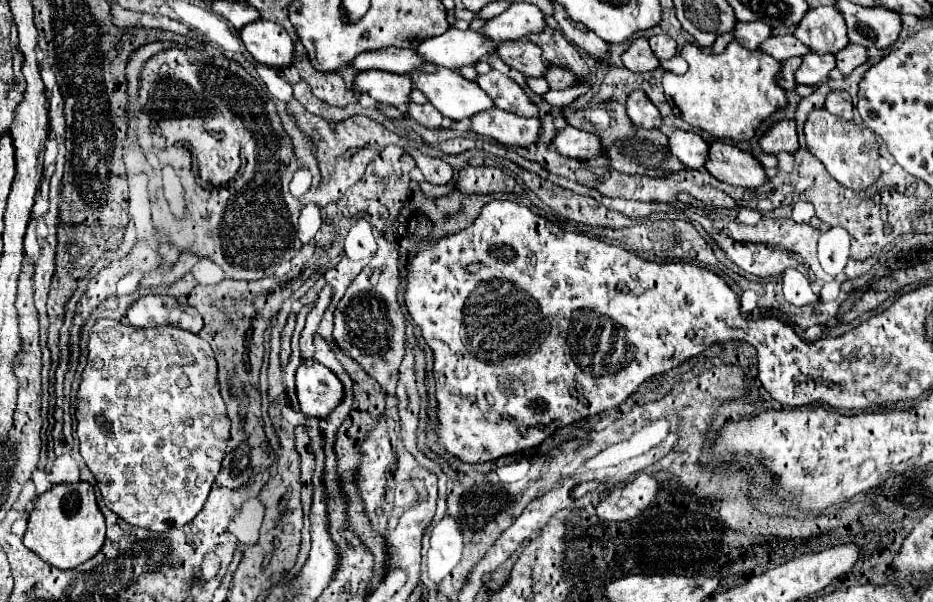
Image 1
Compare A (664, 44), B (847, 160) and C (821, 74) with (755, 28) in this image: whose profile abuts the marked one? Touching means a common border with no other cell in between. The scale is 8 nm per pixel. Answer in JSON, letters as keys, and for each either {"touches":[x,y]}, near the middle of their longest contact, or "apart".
{"A":"apart","B":"apart","C":"apart"}

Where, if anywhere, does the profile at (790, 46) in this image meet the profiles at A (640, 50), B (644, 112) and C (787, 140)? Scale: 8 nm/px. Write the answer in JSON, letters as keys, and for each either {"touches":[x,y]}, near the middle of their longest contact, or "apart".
{"A":"apart","B":"apart","C":"apart"}

